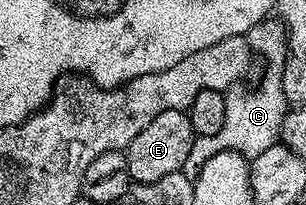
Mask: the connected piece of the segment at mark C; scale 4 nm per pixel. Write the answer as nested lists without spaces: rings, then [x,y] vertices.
[[[270,16],[251,27],[246,38],[252,53],[267,60],[267,75],[261,80],[261,88],[251,90],[243,88],[244,86],[236,86],[227,90],[224,125],[217,134],[196,136],[193,148],[185,160],[182,172],[192,180],[199,177],[205,163],[221,152],[237,152],[252,160],[262,151],[269,150],[270,146],[280,143],[282,139],[284,118],[289,111],[284,92],[284,72],[290,52],[287,30],[282,20]]]

